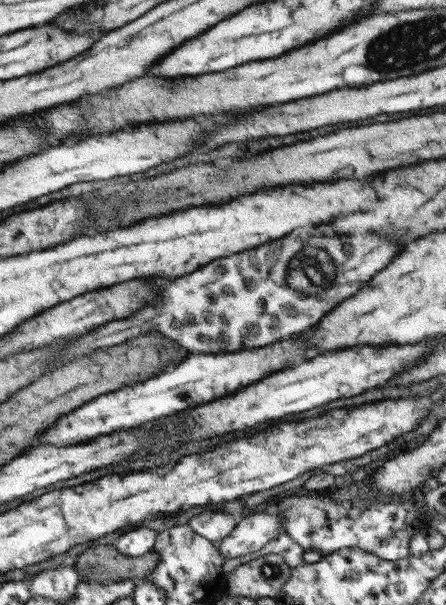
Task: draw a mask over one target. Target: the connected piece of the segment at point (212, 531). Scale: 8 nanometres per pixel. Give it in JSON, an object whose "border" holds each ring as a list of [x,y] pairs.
{"border":[[[209,511],[190,516],[185,520],[196,535],[215,544],[224,539],[238,522],[234,516],[228,513]]]}

